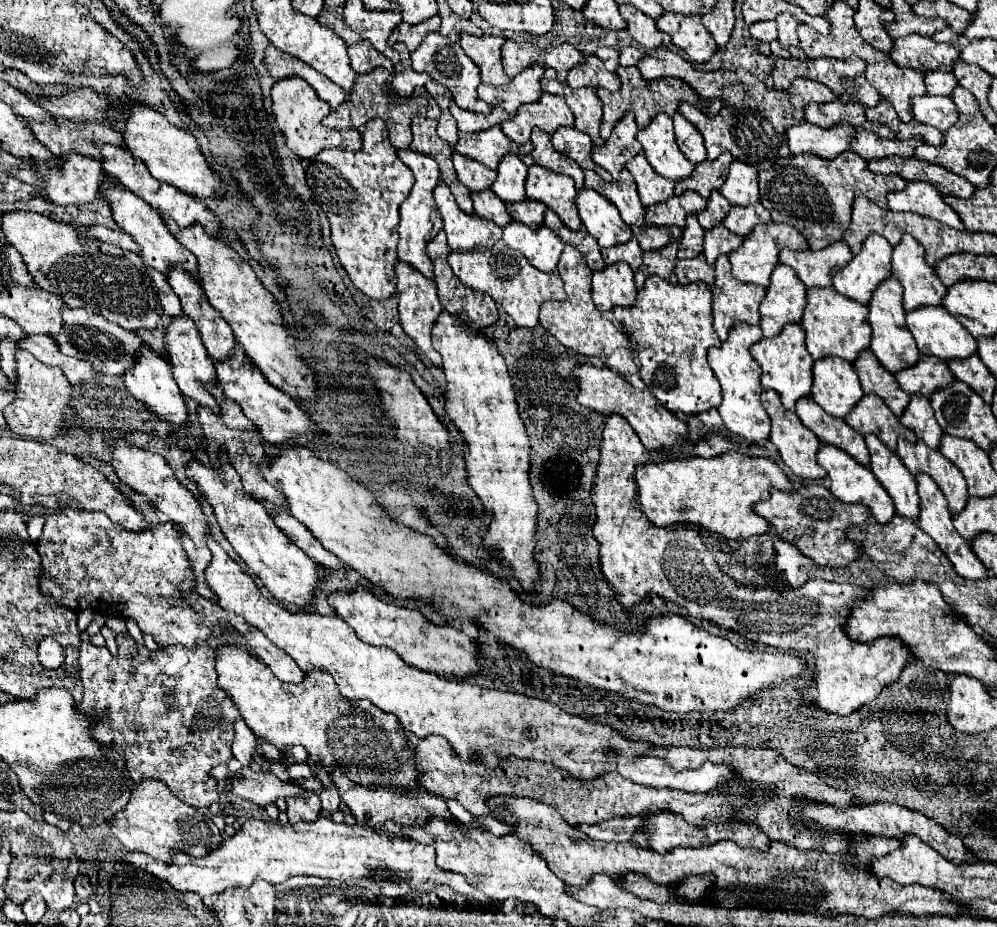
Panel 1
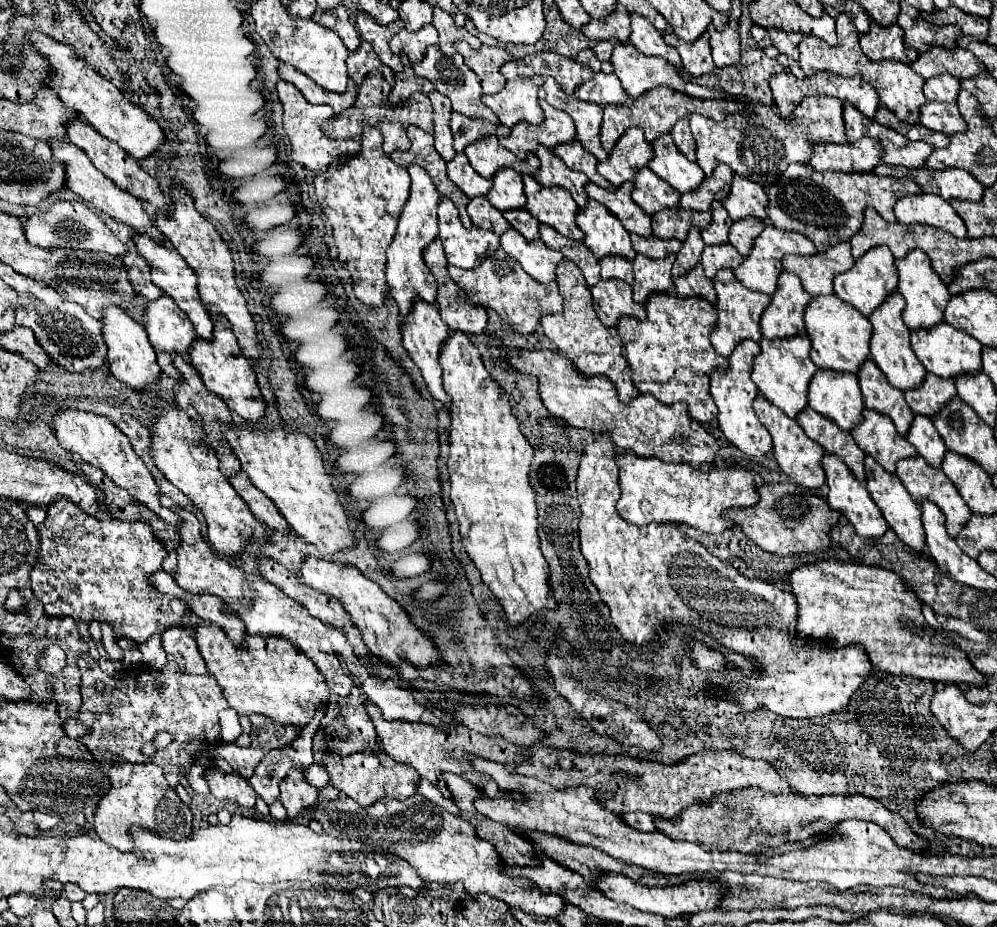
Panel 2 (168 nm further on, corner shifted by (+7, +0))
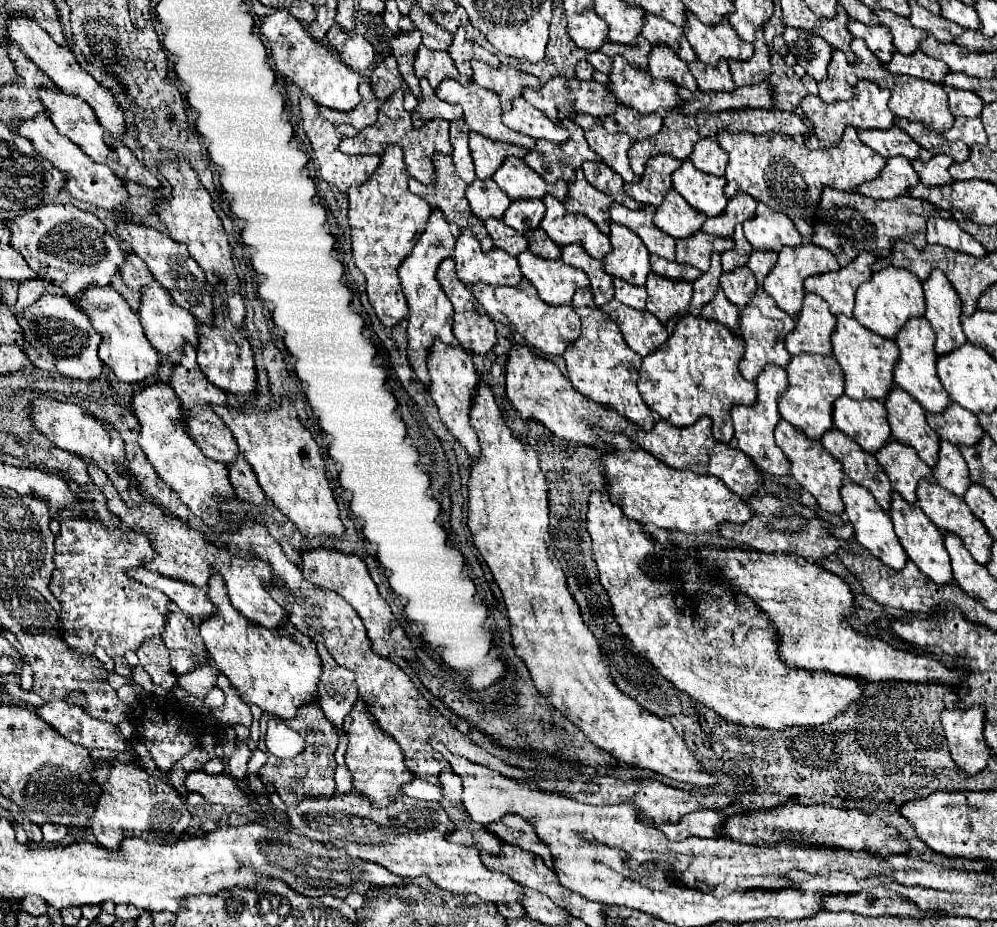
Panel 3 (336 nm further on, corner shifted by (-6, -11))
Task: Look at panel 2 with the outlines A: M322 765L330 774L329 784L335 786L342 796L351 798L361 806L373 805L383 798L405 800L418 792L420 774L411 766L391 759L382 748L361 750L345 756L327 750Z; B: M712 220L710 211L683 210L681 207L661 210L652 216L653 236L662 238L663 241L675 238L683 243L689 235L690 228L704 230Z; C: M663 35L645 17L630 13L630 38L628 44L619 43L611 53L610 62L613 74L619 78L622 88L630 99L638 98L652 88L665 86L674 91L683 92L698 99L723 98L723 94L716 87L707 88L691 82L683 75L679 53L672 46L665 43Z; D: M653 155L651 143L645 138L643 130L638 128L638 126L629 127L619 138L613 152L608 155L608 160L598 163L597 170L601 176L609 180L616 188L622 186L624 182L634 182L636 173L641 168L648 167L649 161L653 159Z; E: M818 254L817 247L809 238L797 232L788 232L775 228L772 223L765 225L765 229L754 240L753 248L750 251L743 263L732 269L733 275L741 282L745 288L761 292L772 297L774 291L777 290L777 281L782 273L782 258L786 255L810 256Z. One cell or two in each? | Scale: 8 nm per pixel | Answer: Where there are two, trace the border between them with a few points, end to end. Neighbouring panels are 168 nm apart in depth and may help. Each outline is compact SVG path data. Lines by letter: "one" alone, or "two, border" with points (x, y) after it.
A: one
B: one
C: two, border (628, 43), (646, 55), (664, 57), (681, 73)
D: one
E: one

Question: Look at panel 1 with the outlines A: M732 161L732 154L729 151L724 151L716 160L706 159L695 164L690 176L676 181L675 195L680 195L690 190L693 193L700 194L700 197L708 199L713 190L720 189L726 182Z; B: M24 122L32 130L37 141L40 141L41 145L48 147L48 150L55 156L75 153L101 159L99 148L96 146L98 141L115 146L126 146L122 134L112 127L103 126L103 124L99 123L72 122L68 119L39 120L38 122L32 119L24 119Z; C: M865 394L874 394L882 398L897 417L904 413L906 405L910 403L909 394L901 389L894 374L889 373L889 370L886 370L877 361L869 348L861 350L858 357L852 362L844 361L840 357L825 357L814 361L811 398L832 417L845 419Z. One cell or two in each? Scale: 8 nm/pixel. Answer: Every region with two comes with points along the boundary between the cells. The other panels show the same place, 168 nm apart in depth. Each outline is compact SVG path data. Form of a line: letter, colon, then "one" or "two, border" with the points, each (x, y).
A: one
B: one
C: two, border (851, 362), (858, 378), (864, 394)

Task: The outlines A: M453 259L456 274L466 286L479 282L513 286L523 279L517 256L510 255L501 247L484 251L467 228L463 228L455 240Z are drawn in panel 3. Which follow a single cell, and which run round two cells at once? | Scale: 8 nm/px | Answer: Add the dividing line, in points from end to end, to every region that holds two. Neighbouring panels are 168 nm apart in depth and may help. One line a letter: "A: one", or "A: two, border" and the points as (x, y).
A: one

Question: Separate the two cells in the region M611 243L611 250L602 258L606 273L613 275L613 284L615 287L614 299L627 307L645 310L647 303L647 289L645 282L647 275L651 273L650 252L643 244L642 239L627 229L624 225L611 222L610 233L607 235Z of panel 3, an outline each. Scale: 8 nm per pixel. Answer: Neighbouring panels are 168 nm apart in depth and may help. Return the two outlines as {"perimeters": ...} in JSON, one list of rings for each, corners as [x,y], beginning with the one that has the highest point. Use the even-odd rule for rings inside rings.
{"perimeters":[[[[611,222],[607,235],[611,250],[602,258],[604,269],[632,285],[645,286],[651,273],[650,252],[642,239],[624,225]]],[[[613,276],[613,284],[615,287],[614,299],[627,307],[645,310],[647,303],[647,289],[645,286],[632,285],[621,279]]]]}

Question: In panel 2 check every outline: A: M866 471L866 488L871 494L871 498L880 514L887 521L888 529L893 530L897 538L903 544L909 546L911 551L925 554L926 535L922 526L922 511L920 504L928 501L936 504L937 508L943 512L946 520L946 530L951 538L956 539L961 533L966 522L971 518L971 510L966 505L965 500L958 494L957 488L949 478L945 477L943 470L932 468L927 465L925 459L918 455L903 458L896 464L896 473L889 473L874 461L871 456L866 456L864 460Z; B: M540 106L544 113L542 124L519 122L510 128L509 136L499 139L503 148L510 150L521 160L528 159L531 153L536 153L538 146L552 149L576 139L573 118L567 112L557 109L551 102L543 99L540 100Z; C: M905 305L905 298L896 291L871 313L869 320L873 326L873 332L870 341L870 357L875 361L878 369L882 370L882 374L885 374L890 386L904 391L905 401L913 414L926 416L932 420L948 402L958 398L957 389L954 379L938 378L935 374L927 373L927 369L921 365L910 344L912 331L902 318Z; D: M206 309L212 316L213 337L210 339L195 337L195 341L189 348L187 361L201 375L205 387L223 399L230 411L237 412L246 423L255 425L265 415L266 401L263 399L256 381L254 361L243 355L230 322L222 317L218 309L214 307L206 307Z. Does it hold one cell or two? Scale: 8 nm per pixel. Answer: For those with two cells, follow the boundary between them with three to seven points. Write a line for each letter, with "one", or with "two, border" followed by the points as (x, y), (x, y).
A: two, border (896, 473), (895, 475), (906, 489), (906, 492), (919, 505)
B: one
C: two, border (928, 373), (918, 387), (904, 391)
D: one

